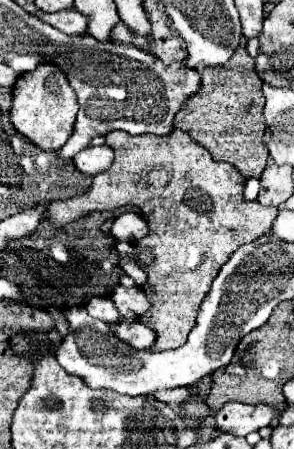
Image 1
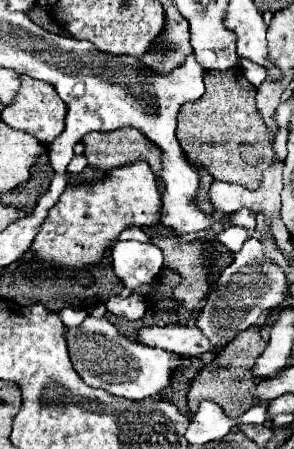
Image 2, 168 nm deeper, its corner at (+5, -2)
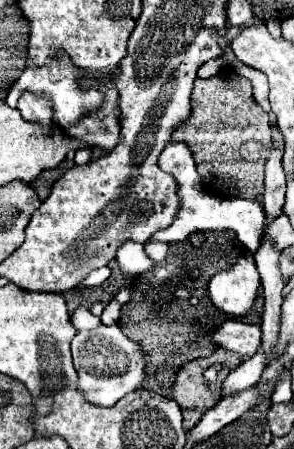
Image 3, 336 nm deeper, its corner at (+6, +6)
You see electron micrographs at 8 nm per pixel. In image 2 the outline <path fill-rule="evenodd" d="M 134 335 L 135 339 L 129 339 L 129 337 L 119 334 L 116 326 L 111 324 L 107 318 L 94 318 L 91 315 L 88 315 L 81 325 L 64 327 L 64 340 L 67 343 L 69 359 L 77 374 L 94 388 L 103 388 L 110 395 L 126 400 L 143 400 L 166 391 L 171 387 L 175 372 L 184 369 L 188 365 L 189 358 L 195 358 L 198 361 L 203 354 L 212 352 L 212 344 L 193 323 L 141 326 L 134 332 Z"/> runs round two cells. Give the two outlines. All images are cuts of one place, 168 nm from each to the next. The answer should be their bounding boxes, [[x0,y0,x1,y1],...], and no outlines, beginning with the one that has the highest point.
[[64,315,188,400],[134,323,212,360]]

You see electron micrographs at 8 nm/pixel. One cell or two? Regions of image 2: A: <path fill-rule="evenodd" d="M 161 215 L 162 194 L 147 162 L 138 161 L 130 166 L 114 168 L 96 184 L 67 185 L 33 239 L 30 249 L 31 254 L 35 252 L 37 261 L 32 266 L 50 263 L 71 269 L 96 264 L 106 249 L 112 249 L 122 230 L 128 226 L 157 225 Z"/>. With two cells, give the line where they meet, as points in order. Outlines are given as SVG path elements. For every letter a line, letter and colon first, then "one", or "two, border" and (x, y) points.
A: one

